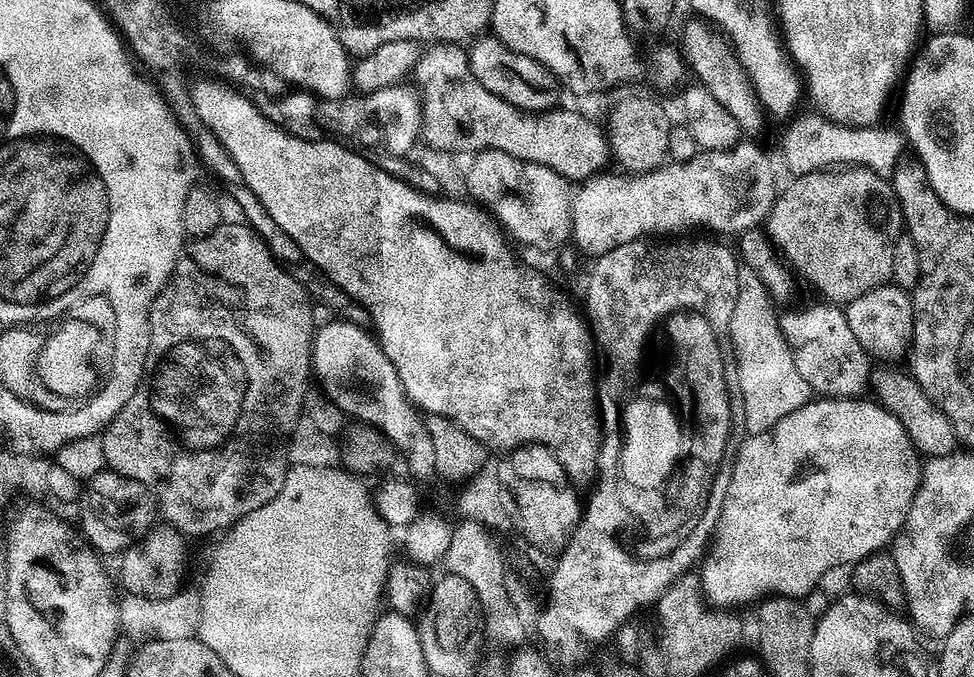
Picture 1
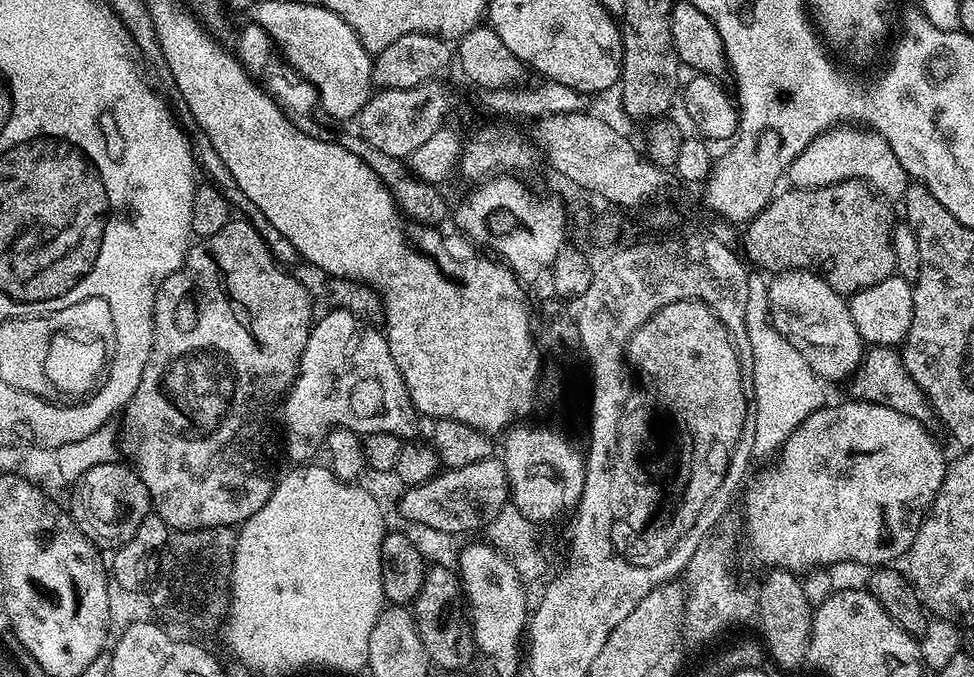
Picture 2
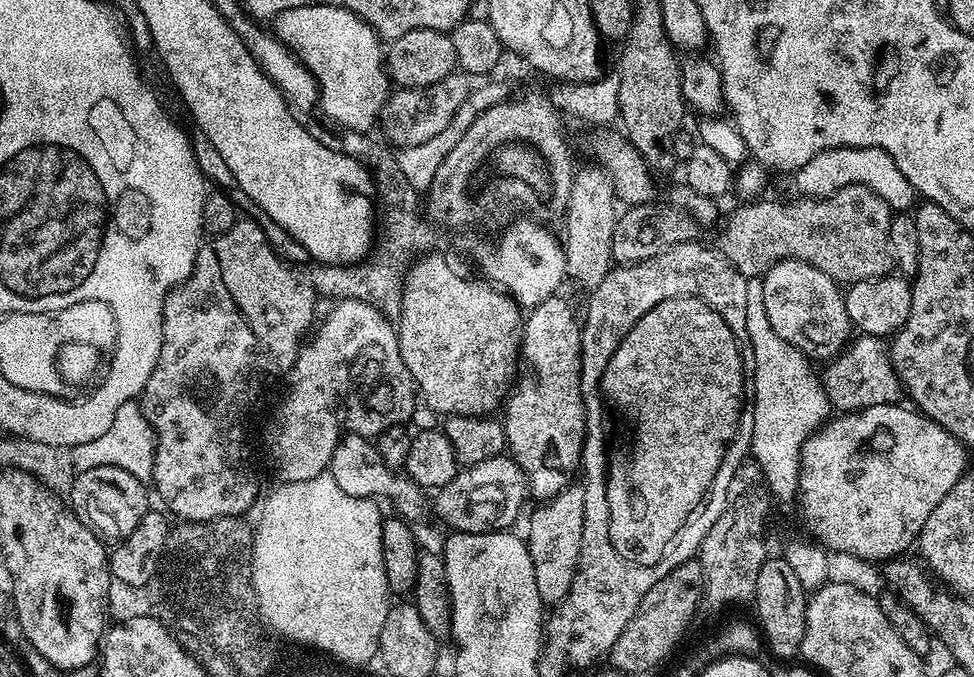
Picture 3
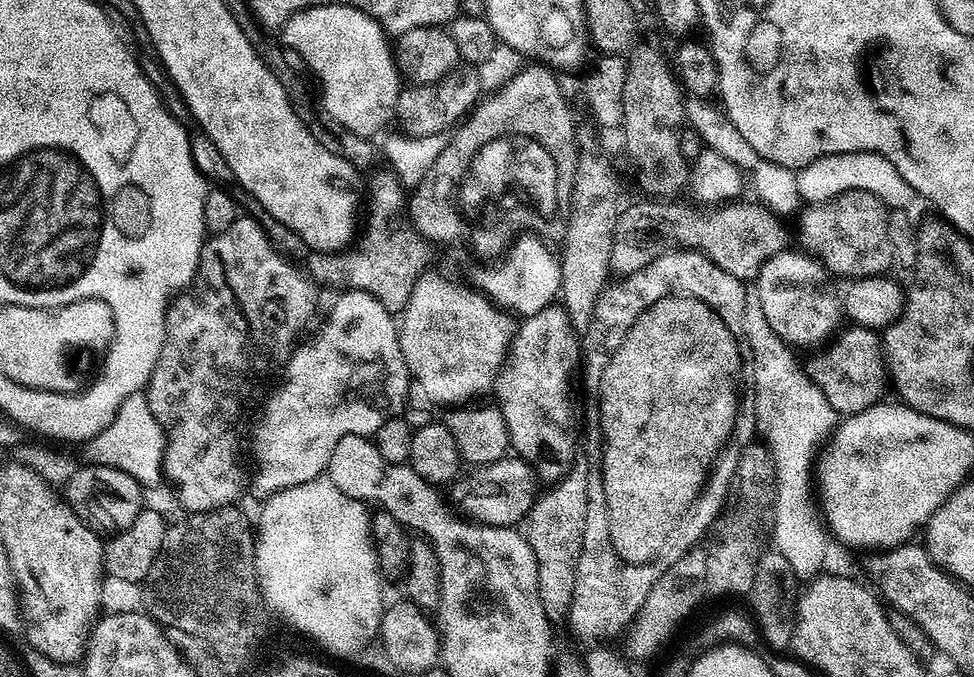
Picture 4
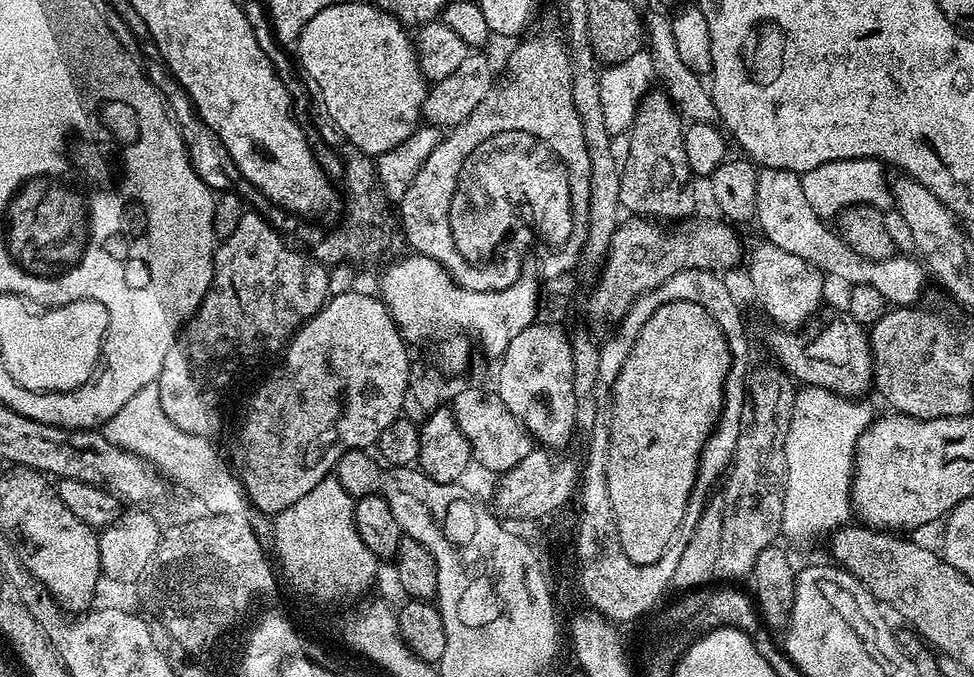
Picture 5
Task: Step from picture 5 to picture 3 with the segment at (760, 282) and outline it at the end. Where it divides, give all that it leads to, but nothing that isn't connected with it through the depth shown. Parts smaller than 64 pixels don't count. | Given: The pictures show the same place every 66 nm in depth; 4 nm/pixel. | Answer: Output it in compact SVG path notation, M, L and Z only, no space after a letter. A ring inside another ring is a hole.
M798 260L778 261L762 279L764 282L762 302L766 302L766 318L770 318L770 326L774 326L774 334L778 334L778 338L782 338L787 344L794 346L796 351L804 353L813 361L827 362L844 349L854 329L846 314L844 292L839 283L824 274L822 270Z

